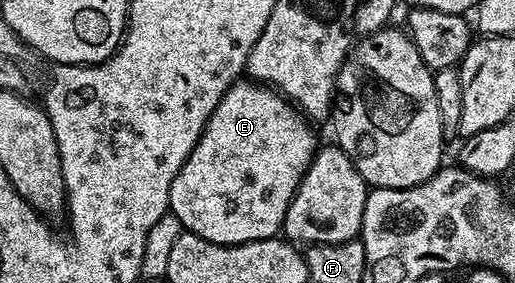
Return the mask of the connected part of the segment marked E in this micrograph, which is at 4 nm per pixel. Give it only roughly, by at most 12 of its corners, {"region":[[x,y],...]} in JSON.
{"region":[[236,81],[170,186],[219,245],[275,238],[320,146]]}

